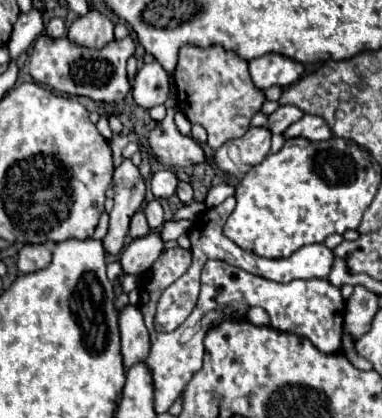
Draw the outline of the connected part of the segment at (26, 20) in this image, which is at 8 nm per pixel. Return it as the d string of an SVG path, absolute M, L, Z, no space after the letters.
M33 7L29 13L19 15L19 19L13 25L11 39L7 43L11 61L19 59L19 55L23 55L23 53L27 53L31 49L35 39L43 33L43 27L45 27L43 25L43 11Z

